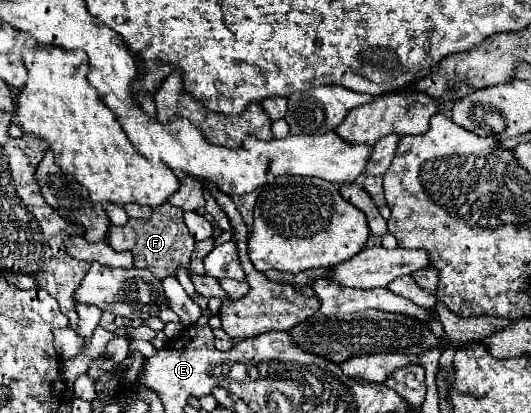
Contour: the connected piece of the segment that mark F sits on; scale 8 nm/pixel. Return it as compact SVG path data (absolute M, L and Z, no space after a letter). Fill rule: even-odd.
M164 202L158 208L154 208L154 214L150 220L128 220L124 226L110 226L106 242L114 250L130 250L134 254L134 266L150 270L158 280L166 276L176 276L176 268L182 264L188 268L190 256L194 250L194 238L190 236L182 210Z

